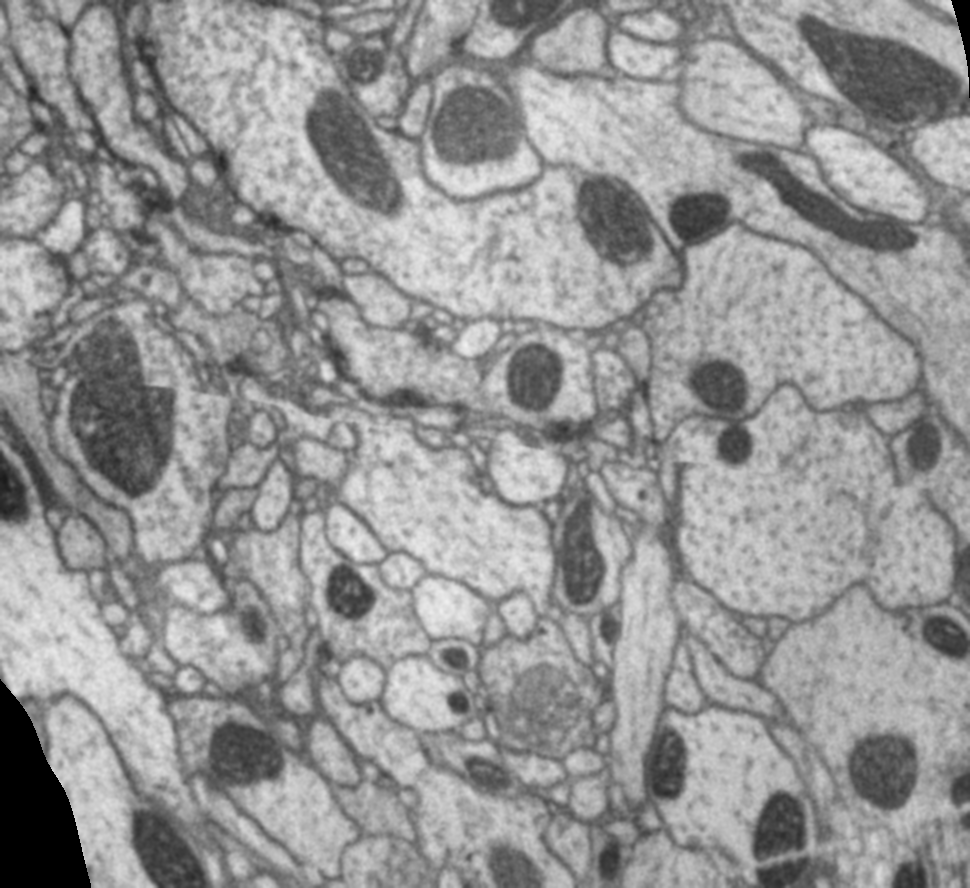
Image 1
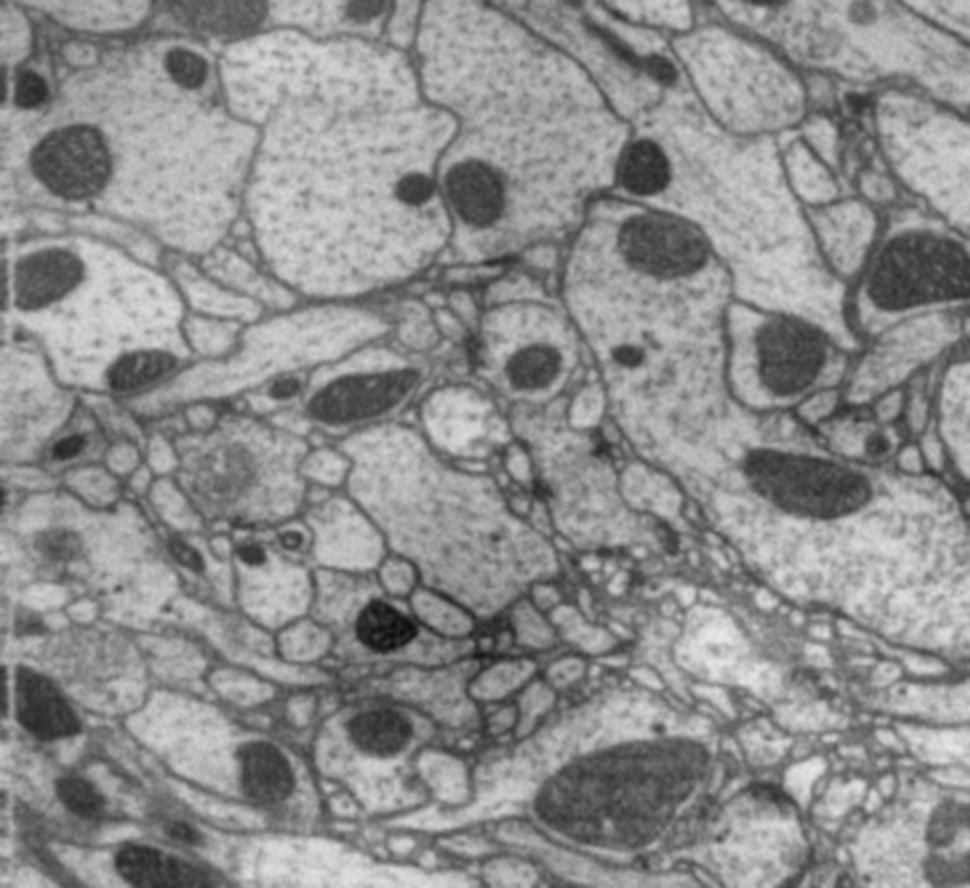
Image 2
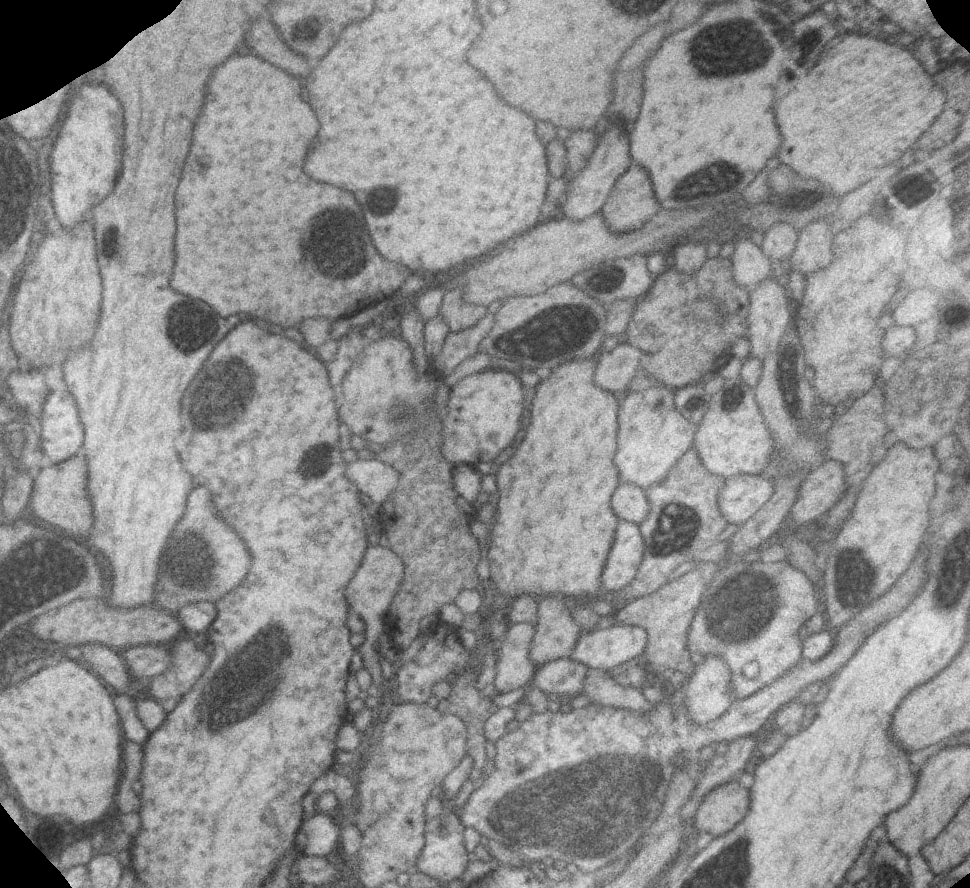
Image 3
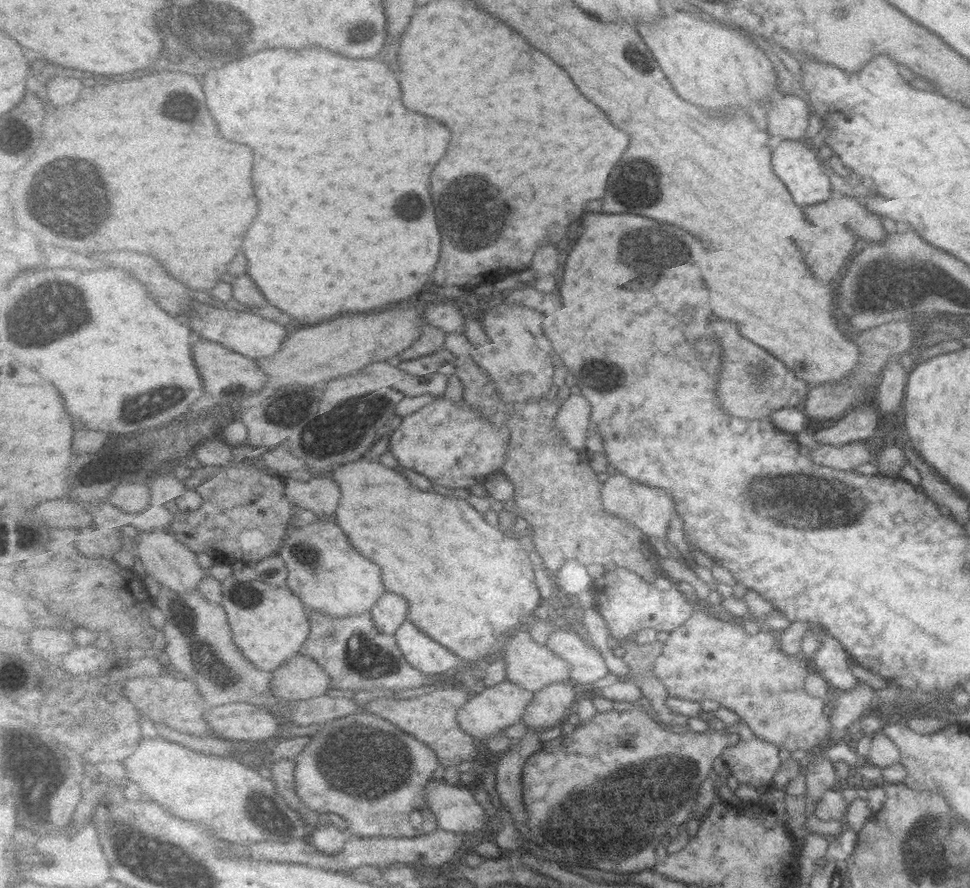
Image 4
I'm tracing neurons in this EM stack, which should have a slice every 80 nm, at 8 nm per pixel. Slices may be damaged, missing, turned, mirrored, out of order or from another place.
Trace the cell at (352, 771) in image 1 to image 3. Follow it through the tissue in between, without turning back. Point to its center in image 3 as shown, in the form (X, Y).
(822, 487)

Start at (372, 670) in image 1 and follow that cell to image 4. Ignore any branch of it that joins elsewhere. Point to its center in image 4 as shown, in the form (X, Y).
(300, 679)

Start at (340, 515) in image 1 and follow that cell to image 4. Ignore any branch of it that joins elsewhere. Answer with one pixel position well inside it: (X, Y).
(422, 655)

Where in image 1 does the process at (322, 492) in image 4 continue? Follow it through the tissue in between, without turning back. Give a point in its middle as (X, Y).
(520, 617)

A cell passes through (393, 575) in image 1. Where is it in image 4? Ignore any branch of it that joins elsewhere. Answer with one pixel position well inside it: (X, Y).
(390, 610)

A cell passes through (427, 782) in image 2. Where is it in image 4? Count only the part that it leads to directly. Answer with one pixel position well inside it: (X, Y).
(455, 809)

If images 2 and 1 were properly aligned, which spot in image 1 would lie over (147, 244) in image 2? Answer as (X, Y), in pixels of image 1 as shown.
(783, 716)

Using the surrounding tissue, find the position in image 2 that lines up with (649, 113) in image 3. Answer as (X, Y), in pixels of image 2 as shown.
(153, 280)

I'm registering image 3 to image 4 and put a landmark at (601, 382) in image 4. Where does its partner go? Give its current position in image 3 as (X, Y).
(317, 468)

